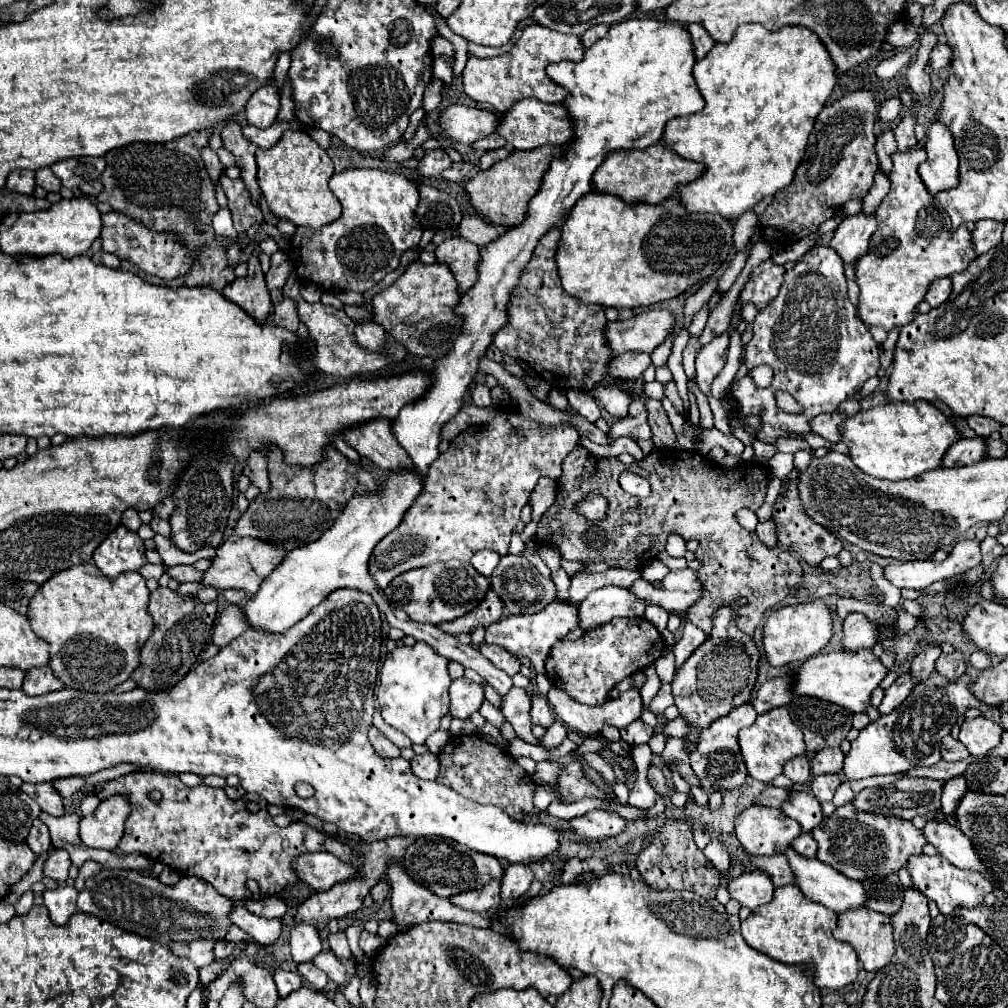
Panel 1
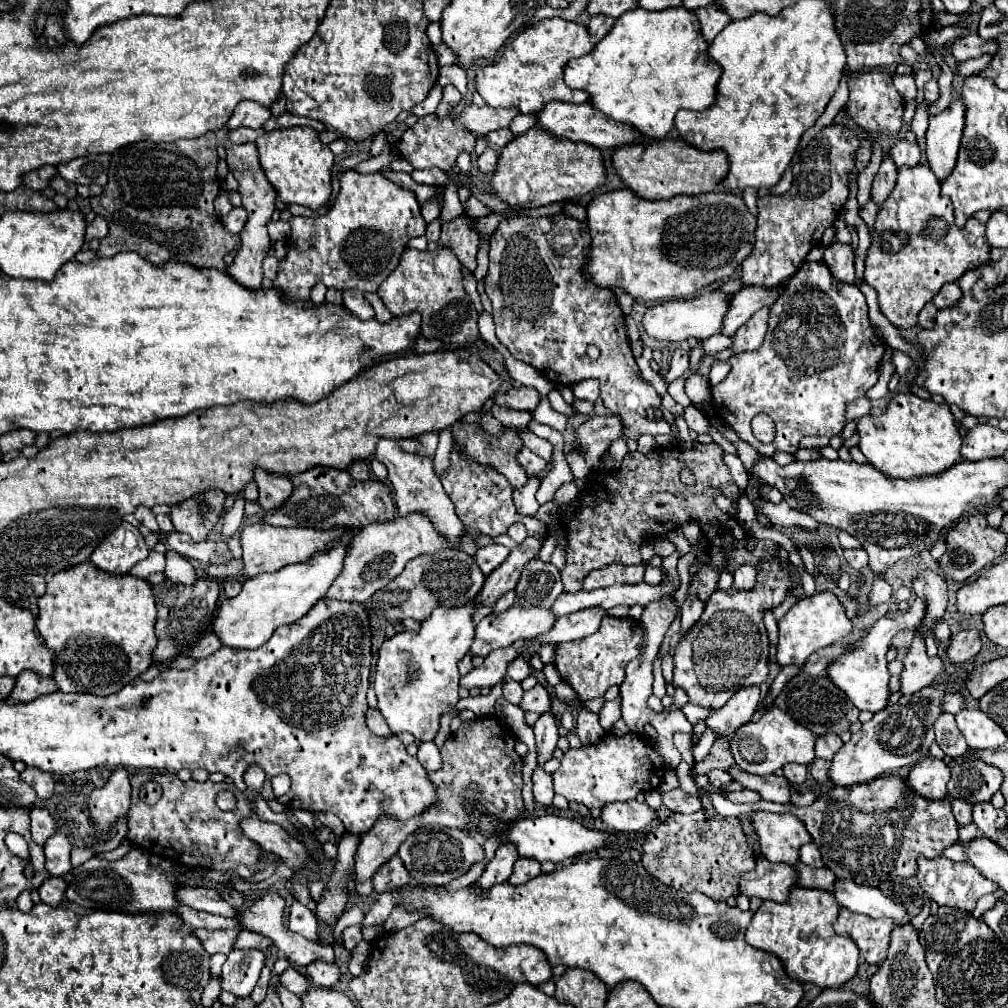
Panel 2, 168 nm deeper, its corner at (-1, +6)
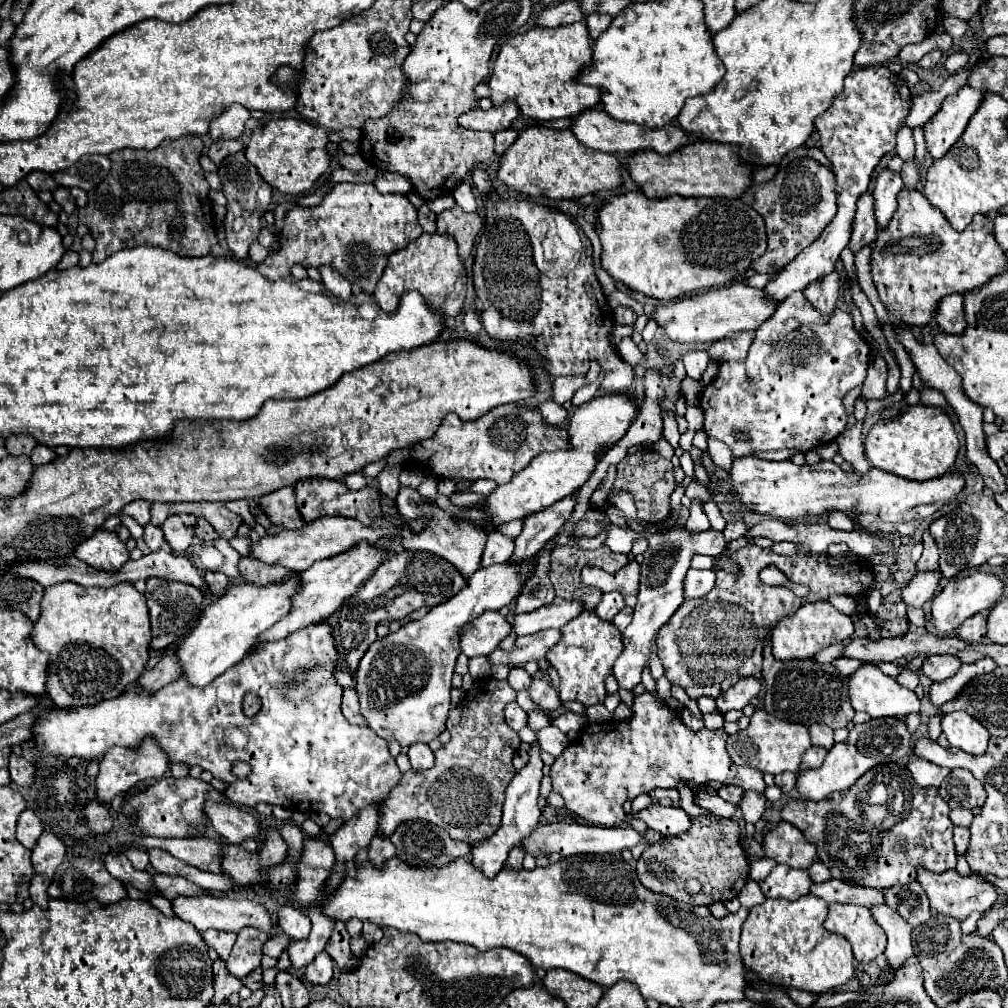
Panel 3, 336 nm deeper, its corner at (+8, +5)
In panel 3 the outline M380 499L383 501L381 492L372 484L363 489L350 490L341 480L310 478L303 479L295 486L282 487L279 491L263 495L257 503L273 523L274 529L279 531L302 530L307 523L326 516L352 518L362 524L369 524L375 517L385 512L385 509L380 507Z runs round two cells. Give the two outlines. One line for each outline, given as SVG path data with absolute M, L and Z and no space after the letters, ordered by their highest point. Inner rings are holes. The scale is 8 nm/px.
M310 478L296 483L294 489L298 510L307 523L315 519L326 518L326 516L333 516L352 518L362 524L369 524L375 517L385 512L385 509L380 507L380 499L383 501L382 494L372 484L363 489L350 490L341 480Z
M294 486L282 487L269 495L263 495L257 500L259 508L273 523L274 529L302 530L307 521L302 518L295 500Z

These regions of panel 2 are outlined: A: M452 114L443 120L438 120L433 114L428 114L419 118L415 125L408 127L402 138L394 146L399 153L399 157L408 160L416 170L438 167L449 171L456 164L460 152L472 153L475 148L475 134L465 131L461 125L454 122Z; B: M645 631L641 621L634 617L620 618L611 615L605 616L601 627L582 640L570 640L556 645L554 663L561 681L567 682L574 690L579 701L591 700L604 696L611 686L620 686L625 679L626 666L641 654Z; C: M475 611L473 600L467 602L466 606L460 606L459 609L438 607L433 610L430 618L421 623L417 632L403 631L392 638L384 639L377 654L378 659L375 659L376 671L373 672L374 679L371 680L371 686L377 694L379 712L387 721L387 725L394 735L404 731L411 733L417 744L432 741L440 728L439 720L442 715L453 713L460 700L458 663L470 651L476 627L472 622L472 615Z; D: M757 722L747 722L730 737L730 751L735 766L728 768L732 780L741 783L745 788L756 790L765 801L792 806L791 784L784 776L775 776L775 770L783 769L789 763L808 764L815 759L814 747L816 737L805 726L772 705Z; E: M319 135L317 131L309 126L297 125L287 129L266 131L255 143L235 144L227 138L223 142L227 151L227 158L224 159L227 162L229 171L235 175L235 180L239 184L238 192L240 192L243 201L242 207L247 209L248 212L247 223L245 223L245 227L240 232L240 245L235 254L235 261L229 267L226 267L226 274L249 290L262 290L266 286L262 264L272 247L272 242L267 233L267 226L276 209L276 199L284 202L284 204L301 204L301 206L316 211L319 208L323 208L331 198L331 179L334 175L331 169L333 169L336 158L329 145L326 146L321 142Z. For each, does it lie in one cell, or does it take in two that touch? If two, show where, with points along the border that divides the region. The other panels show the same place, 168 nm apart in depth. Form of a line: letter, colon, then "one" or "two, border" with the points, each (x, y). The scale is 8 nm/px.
A: one
B: one
C: one
D: two, border (735, 766), (748, 773), (758, 775), (773, 774)
E: two, border (254, 143), (262, 172), (275, 190), (278, 198)

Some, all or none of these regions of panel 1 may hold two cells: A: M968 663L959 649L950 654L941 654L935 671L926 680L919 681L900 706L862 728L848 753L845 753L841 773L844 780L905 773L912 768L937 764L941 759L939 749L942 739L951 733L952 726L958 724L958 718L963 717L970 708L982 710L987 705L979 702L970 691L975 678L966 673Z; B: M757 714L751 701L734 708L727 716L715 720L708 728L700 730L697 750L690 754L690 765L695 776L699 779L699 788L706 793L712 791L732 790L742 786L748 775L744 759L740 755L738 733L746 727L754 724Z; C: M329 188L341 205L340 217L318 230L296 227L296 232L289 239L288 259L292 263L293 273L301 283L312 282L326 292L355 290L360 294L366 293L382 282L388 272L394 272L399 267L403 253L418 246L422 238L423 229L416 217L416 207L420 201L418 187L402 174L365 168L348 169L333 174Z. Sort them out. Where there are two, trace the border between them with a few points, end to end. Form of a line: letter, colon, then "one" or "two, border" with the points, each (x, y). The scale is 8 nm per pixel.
A: two, border (935, 671), (950, 679), (956, 679), (965, 673)
B: one
C: one

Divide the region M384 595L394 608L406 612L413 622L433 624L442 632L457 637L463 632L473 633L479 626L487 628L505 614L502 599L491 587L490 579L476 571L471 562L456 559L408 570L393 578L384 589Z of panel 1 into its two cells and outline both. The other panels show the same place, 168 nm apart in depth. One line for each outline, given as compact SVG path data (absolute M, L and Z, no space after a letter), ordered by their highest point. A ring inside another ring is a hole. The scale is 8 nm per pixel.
M452 559L446 562L436 561L429 566L408 570L396 576L384 589L384 595L394 608L406 612L413 622L438 626L473 611L480 605L490 587L490 579L476 571L471 562Z
M490 587L480 605L474 608L473 611L467 612L461 618L450 620L449 623L439 624L438 628L446 634L458 637L463 632L473 633L479 626L487 628L489 624L498 622L504 614L505 608L502 599Z

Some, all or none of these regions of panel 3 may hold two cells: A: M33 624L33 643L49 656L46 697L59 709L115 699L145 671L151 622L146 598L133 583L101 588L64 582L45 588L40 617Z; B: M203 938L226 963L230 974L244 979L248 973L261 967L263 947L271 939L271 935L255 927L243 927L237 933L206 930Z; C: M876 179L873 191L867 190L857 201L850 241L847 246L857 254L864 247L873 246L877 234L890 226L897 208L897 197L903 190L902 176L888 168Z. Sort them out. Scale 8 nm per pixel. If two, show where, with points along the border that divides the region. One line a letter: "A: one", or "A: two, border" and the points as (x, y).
A: one
B: two, border (237, 933), (232, 947), (226, 961)
C: two, border (871, 192), (873, 217), (878, 232)

